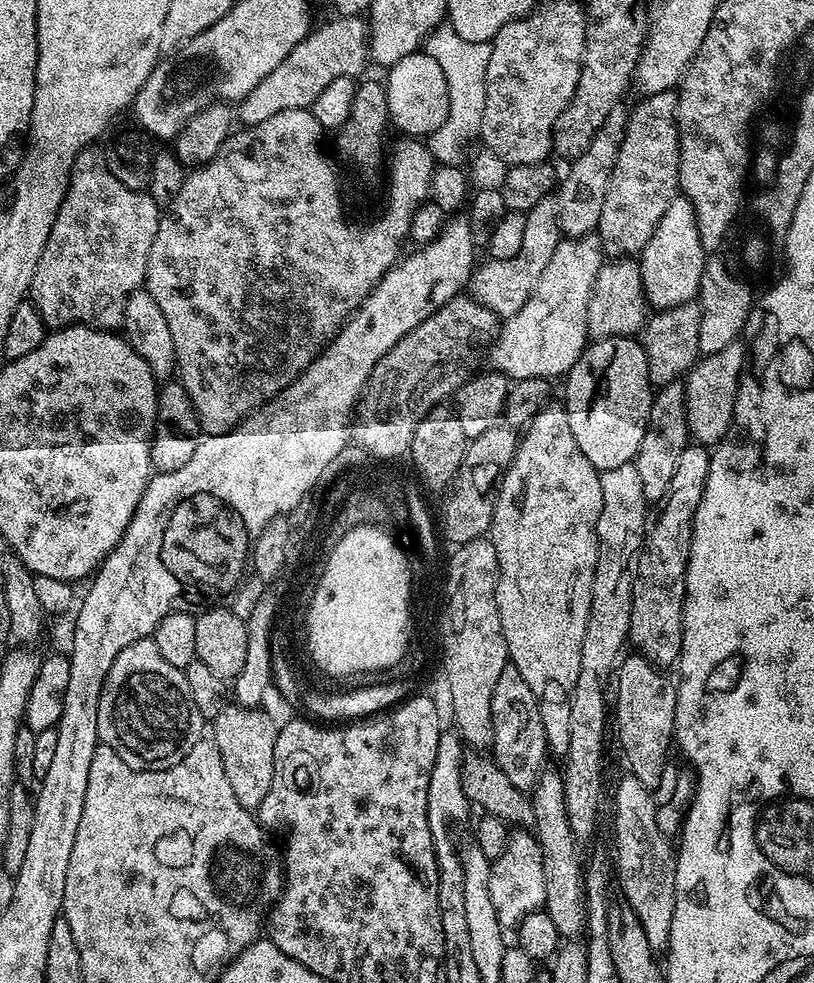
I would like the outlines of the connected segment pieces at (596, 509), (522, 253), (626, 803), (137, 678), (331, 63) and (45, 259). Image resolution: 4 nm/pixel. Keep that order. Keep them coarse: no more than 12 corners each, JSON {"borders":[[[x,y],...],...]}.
{"borders":[[[563,403],[523,429],[490,539],[509,661],[570,750],[600,474]],[[560,201],[526,213],[522,250],[473,271],[471,296],[498,317],[526,306],[561,239]],[[630,774],[616,784],[612,836],[623,901],[646,942],[667,949],[676,852],[657,797]],[[152,638],[114,658],[97,741],[139,772],[206,732],[184,669]],[[339,14],[245,100],[241,125],[311,109],[334,78],[369,67],[365,17]],[[84,148],[34,270],[52,330],[119,329],[161,205]]]}

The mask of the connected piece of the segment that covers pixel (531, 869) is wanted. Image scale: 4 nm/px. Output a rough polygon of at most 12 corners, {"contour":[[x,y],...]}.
{"contour":[[516,830],[492,863],[505,928],[543,907],[540,843]]}

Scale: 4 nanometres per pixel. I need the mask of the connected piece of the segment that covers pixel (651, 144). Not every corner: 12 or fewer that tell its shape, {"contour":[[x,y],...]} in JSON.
{"contour":[[675,91],[628,112],[598,235],[650,242],[680,187]]}

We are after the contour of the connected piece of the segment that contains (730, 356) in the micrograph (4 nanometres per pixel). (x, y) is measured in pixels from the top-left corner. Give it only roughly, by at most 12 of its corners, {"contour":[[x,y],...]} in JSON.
{"contour":[[739,339],[689,370],[688,435],[715,446],[733,431],[746,371]]}

